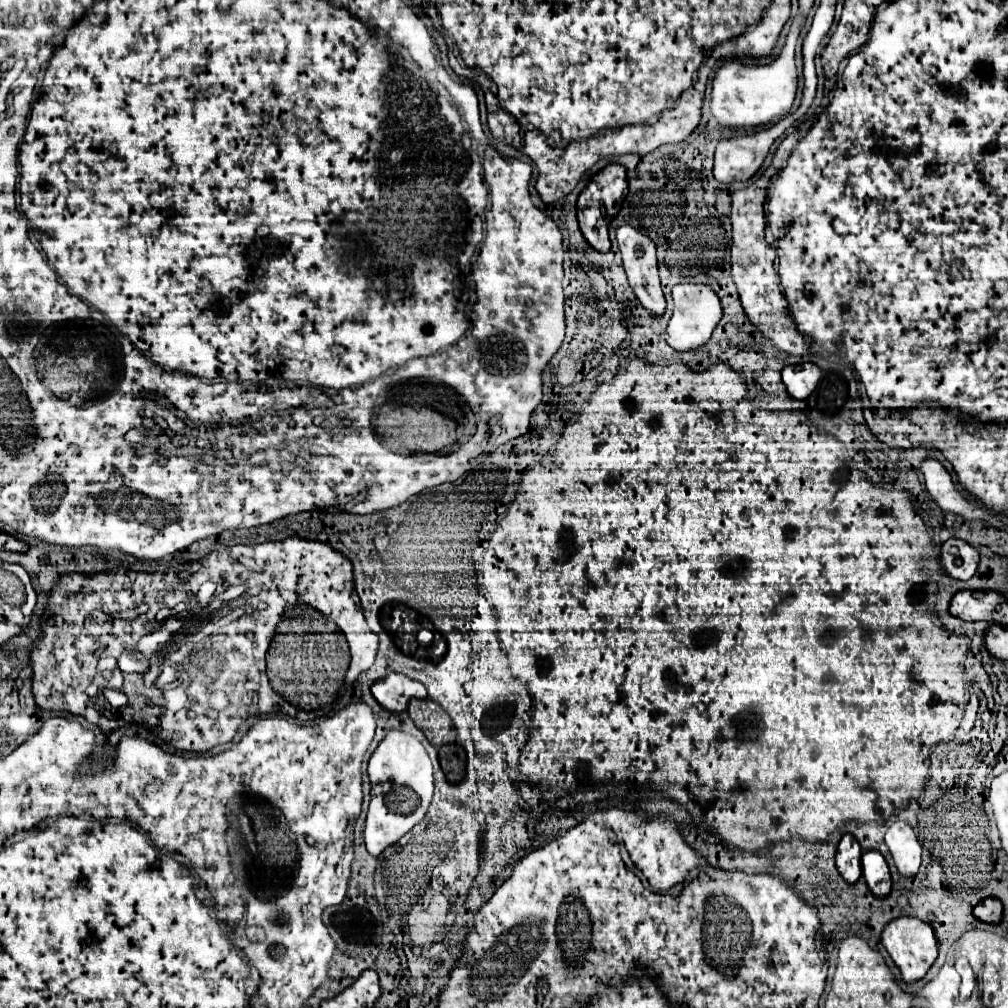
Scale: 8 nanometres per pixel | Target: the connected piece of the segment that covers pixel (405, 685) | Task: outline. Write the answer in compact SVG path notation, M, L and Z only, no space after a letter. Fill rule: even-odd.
M387 674L371 686L377 702L389 712L403 712L411 698L427 698L427 690L421 682L411 680L403 674Z

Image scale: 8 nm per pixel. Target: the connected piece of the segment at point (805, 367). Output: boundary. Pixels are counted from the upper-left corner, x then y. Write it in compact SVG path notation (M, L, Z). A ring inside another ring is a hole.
M813 362L787 366L783 370L783 384L787 386L787 392L795 400L805 400L807 396L811 396L819 378L821 378L821 368Z

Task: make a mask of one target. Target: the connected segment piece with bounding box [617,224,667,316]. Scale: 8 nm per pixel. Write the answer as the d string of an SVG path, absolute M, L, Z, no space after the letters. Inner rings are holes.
M621 224L617 228L617 242L635 296L649 312L657 316L663 314L667 302L659 282L659 268L653 240L647 234L633 228L631 224Z

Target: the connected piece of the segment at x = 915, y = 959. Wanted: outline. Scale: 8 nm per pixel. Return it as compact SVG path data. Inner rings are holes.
M899 916L899 918L891 920L883 930L881 942L887 948L893 962L899 966L905 982L921 980L927 974L927 970L931 968L931 964L935 962L937 952L939 952L935 930L927 922L923 922L919 918L913 918L913 916Z

